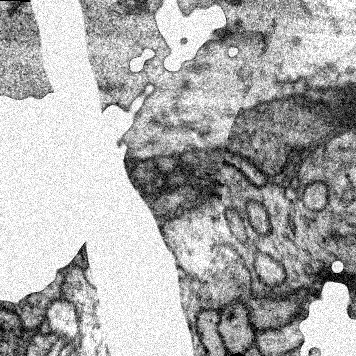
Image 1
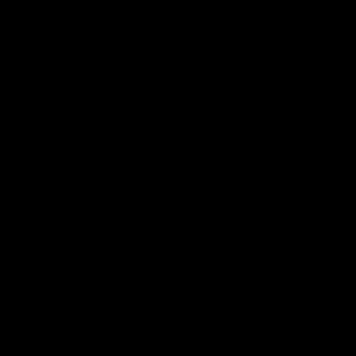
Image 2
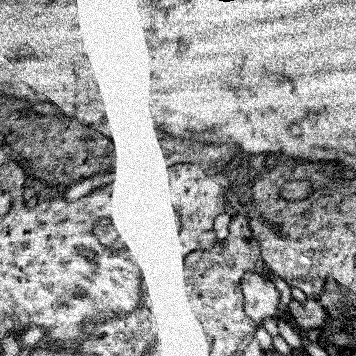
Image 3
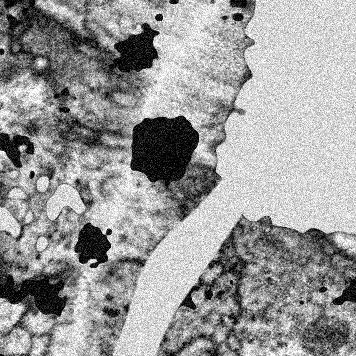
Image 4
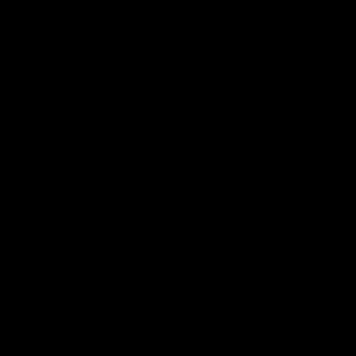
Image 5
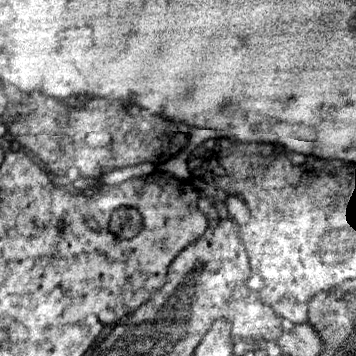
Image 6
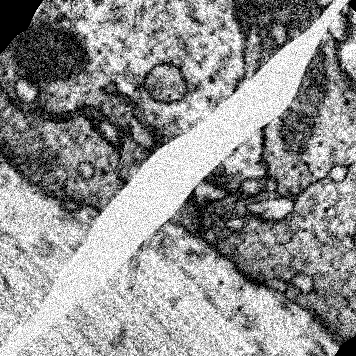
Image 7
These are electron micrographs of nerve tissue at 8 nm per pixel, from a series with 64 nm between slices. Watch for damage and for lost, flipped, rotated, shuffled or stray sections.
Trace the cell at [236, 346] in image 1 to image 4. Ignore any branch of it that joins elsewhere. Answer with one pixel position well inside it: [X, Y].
[38, 345]

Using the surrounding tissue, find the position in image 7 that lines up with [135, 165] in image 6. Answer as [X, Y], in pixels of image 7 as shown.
[135, 132]

